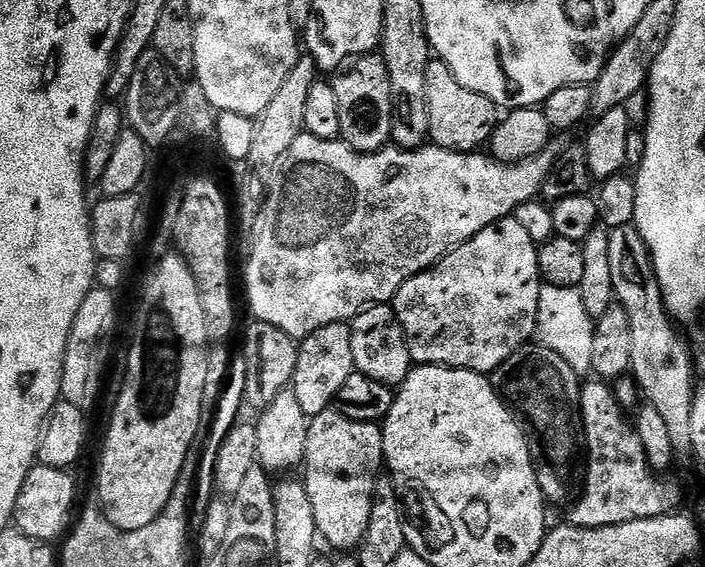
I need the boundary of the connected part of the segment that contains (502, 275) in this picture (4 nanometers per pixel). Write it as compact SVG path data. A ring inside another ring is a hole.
M515 216L499 220L496 224L491 224L486 230L474 234L464 244L457 244L448 255L436 261L432 267L424 272L414 274L401 286L398 297L398 315L411 343L424 351L423 359L428 362L451 362L456 366L471 366L477 370L489 370L488 368L499 369L506 361L517 352L522 345L529 343L533 339L532 335L537 335L540 322L540 289L542 287L542 273L540 270L539 245L532 238L530 232L526 230L524 224Z

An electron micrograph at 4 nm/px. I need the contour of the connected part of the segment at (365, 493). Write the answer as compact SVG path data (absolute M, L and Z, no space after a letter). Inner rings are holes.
M333 406L322 410L322 414L311 417L308 426L308 455L306 469L308 480L306 487L314 502L316 526L321 533L328 535L328 540L340 550L352 550L363 541L366 530L372 521L372 506L378 495L378 481L381 479L380 467L385 467L384 459L384 429L372 420L359 420L359 415Z

